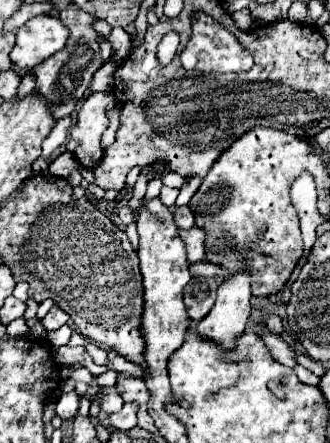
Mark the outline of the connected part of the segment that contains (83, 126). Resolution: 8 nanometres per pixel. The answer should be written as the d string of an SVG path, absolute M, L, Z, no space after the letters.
M112 91L92 92L84 98L84 102L78 108L76 124L70 132L70 136L72 136L72 140L78 142L74 156L84 168L94 168L104 154L104 150L100 146L100 138L110 122L106 116L106 106L115 101Z

